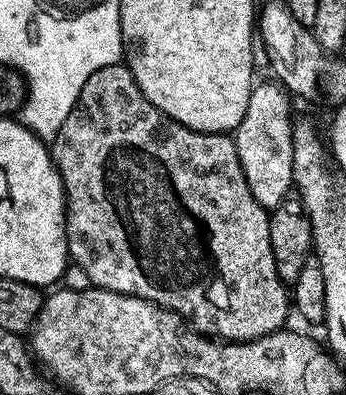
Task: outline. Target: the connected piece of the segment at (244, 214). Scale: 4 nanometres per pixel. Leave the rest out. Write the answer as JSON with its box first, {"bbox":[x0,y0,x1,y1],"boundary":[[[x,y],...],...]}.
{"bbox":[49,62,289,343],"boundary":[[[117,62],[108,67],[96,67],[89,81],[85,81],[69,117],[65,117],[57,137],[50,140],[49,150],[65,189],[67,253],[70,262],[74,266],[76,263],[87,274],[86,282],[90,286],[122,295],[136,295],[138,299],[156,303],[189,321],[194,330],[228,343],[248,343],[251,339],[260,339],[274,331],[284,330],[287,311],[289,315],[289,287],[277,273],[277,261],[273,261],[273,245],[269,241],[271,217],[268,208],[261,206],[257,197],[249,193],[249,185],[237,157],[237,145],[230,134],[194,131],[173,121],[161,113],[157,105],[147,100],[145,93],[141,93],[130,69],[122,62]]]}

